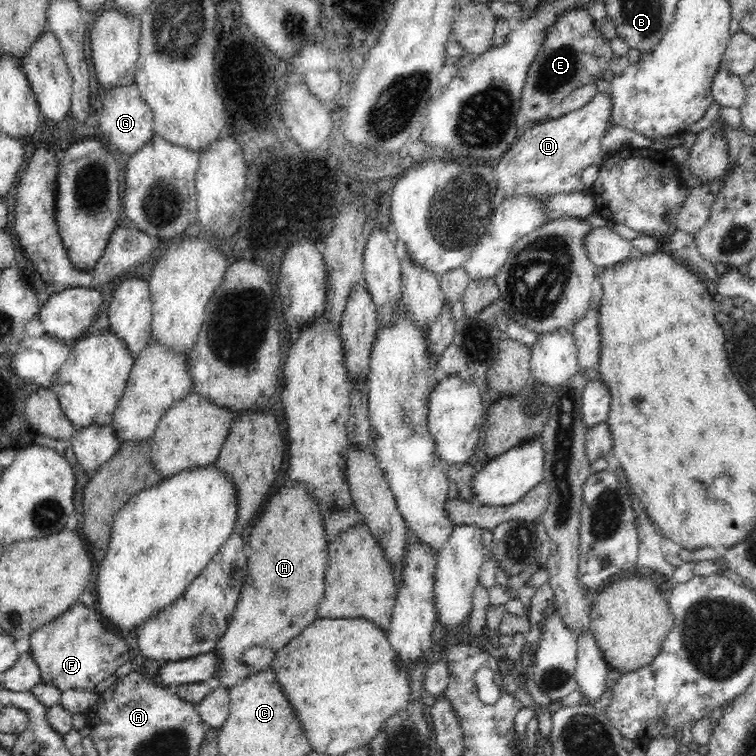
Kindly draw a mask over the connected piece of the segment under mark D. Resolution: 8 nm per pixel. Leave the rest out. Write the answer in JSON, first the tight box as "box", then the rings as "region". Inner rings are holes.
{"box":[494,92,611,198],"region":[[[599,92],[583,108],[530,125],[516,143],[494,162],[497,188],[503,198],[526,194],[550,198],[555,194],[590,193],[590,189],[584,190],[581,174],[590,164],[600,166],[606,160],[601,140],[611,114],[610,95]]]}

